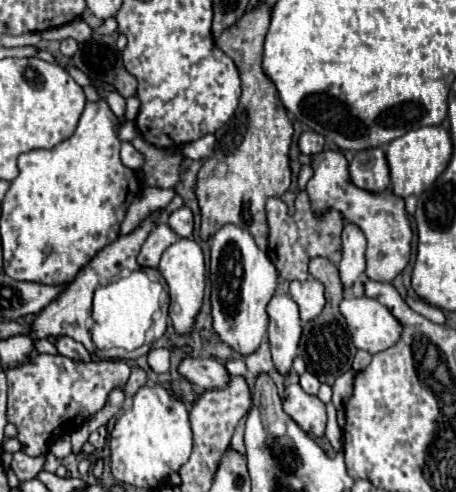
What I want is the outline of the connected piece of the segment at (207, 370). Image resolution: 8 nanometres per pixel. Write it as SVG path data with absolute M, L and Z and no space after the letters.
M186 356L178 368L200 390L222 390L230 382L226 366L214 358L194 358Z

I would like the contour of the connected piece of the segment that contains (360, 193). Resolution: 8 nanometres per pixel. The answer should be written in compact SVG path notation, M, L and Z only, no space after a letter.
M326 150L312 156L314 176L306 186L314 212L322 212L326 208L336 208L348 222L358 224L364 232L368 248L366 248L366 276L378 282L392 282L410 260L410 238L412 230L406 218L404 200L394 196L390 190L382 194L372 194L356 188L348 176L348 162L340 152Z

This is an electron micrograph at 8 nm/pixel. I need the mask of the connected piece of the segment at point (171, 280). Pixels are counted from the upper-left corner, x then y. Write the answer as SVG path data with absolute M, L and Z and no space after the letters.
M180 238L174 242L166 252L162 254L158 270L162 272L164 280L170 286L170 320L180 336L190 336L194 332L196 316L204 302L204 288L206 288L206 264L204 264L204 252L200 244L192 238Z

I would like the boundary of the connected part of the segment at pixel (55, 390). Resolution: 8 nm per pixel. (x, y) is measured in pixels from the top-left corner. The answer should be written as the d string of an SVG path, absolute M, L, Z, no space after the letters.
M36 354L26 364L18 368L10 368L6 372L8 376L8 408L6 418L12 422L18 430L18 440L22 442L22 452L28 456L46 456L50 442L56 436L72 434L78 430L90 416L94 416L98 410L102 410L108 402L108 396L114 388L124 388L128 382L128 364L124 360L102 360L102 362L74 362L62 354L50 356L50 354Z

